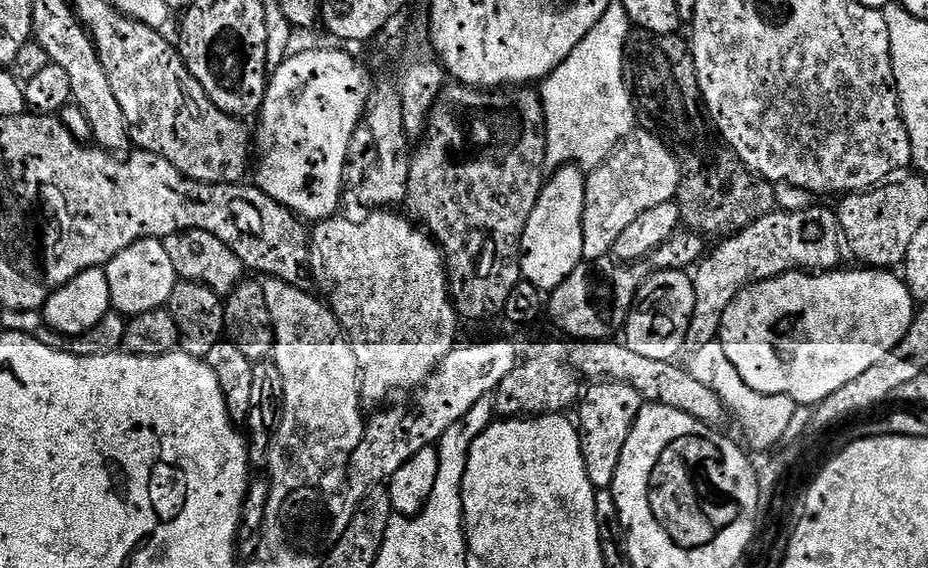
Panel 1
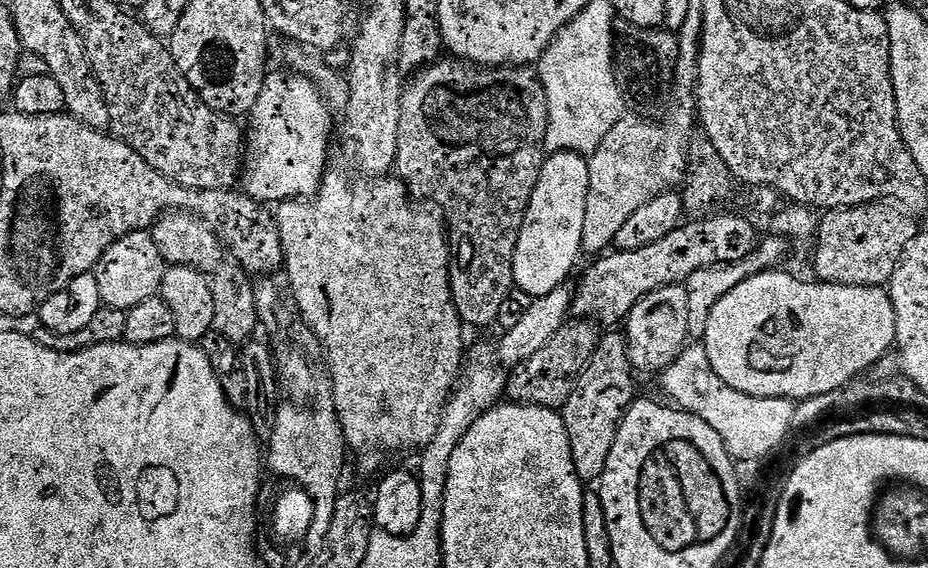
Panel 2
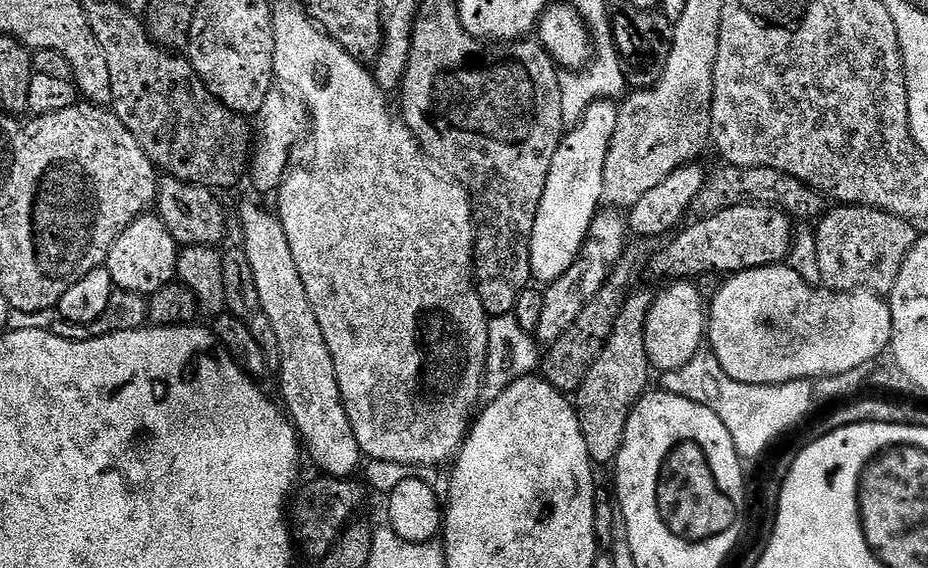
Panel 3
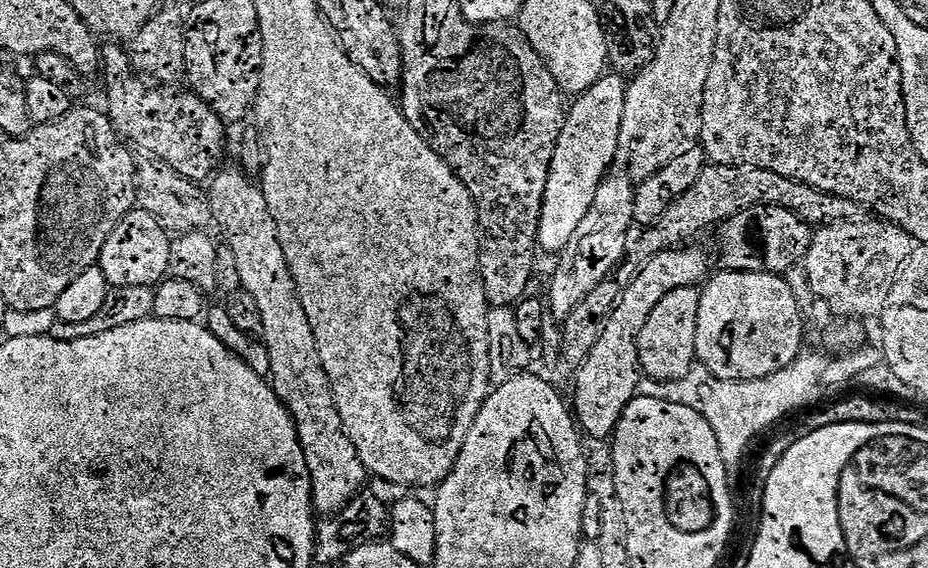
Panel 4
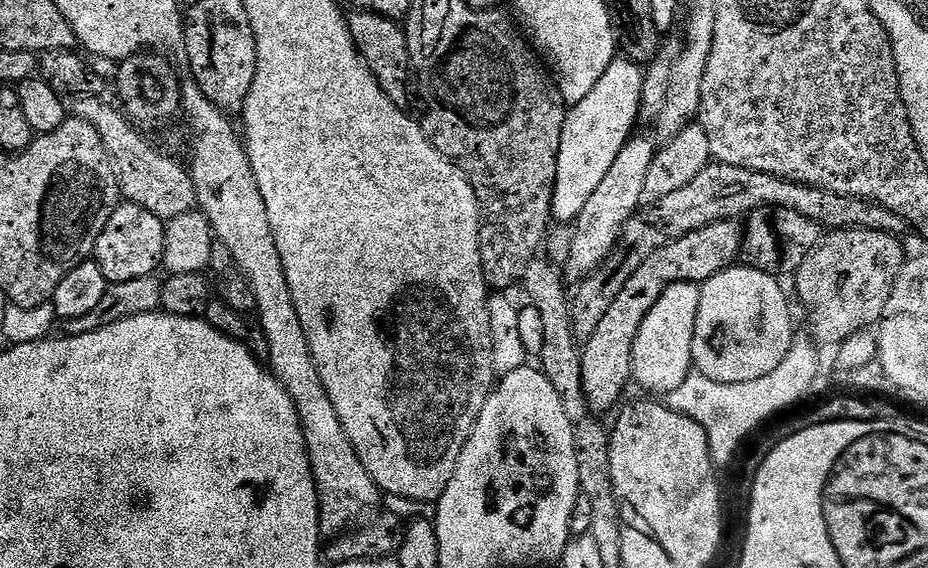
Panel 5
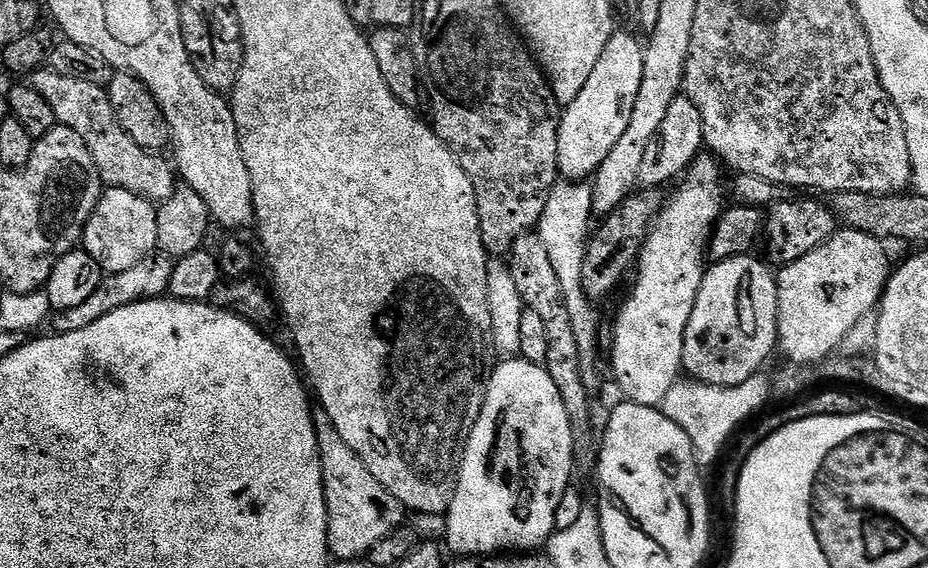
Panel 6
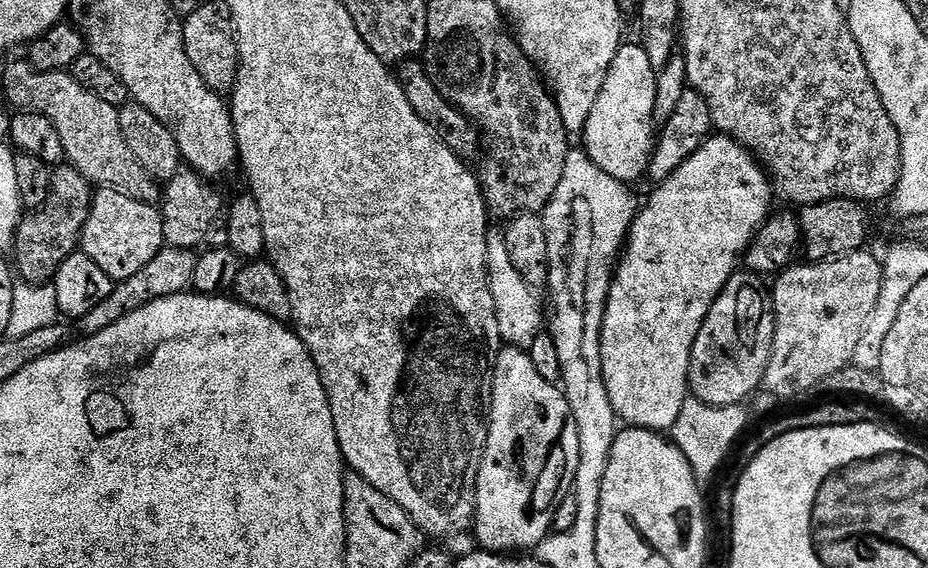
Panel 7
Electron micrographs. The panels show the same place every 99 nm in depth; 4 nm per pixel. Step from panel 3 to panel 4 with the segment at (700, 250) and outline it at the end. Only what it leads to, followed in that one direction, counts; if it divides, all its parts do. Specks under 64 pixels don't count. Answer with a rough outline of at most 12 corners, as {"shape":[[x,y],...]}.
{"shape":[[777,204],[719,225],[720,268],[788,274],[813,225]]}

